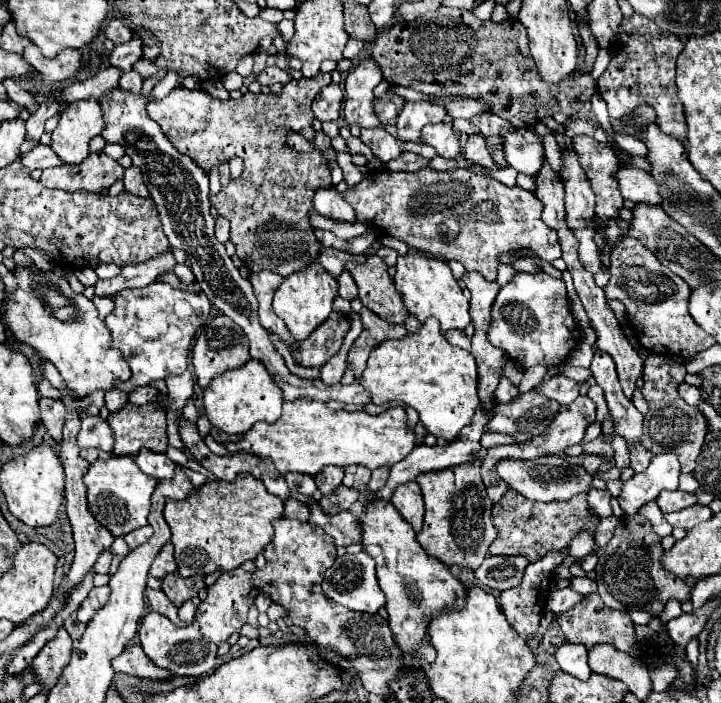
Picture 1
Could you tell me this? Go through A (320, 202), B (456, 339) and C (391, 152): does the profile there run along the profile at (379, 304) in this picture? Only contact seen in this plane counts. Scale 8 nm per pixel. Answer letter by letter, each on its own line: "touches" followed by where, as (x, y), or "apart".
A: apart
B: apart
C: apart

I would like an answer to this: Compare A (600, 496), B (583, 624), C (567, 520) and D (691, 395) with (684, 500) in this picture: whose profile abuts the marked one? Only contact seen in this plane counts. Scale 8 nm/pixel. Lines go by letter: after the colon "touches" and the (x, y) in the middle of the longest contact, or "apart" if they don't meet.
A: apart
B: apart
C: apart
D: apart

